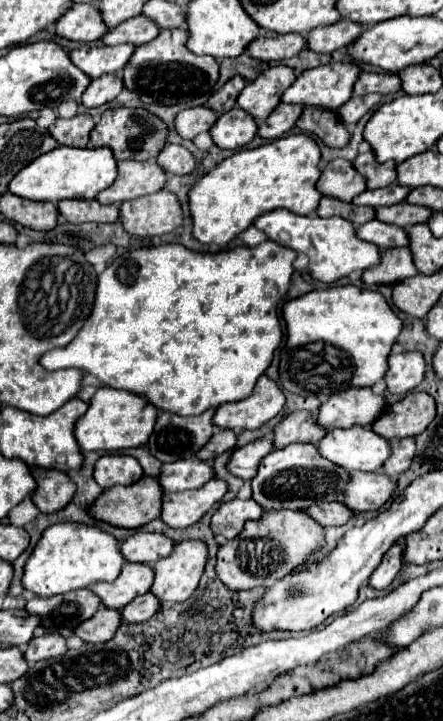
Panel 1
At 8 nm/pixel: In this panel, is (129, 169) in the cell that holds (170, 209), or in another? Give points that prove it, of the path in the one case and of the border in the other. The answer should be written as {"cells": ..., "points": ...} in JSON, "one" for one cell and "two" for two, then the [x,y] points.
{"cells":"two","points":[[119,205],[122,202],[127,202],[128,200],[135,200],[136,198],[140,198],[140,196],[155,194],[156,192],[159,192],[163,189]]}

